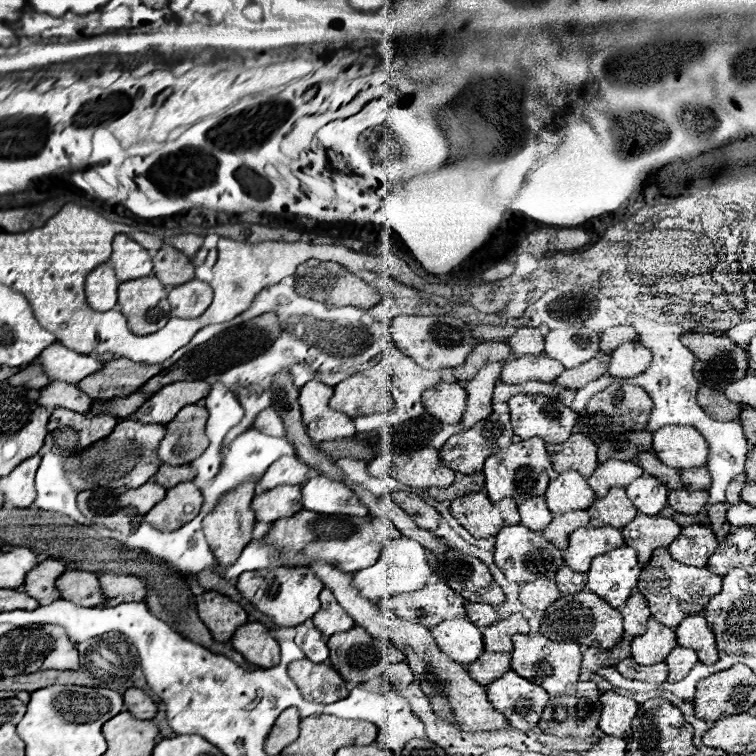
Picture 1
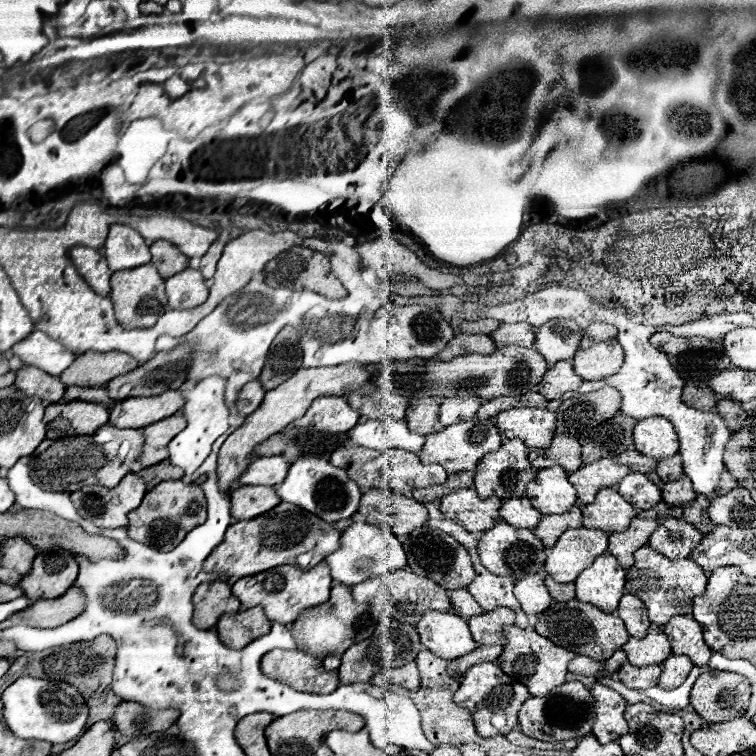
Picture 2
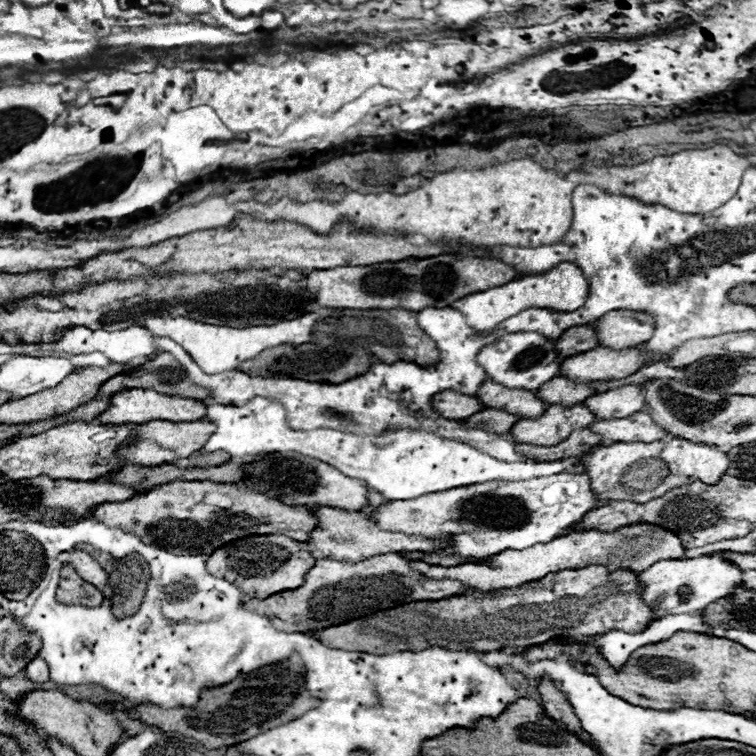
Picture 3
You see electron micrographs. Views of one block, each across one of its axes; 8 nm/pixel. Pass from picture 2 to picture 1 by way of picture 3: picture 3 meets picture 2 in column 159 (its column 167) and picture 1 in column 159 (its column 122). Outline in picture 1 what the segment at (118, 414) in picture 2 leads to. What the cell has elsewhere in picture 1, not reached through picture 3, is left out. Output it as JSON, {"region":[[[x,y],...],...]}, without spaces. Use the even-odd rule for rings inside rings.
{"region":[[[204,380],[194,382],[174,382],[164,388],[160,388],[148,402],[144,402],[130,418],[136,418],[138,422],[164,422],[168,424],[178,410],[182,410],[188,404],[196,404],[202,400],[210,390],[210,384]]]}

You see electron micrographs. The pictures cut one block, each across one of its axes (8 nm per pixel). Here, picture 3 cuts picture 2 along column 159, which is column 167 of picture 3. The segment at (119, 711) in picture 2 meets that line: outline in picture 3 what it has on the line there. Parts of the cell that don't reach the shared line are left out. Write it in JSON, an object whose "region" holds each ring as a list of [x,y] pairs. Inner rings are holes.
{"region":[[[294,652],[288,660],[262,666],[254,672],[234,678],[224,686],[204,692],[194,708],[180,706],[164,710],[156,704],[140,704],[130,706],[128,716],[148,726],[156,726],[162,732],[178,732],[186,738],[194,738],[206,748],[224,748],[236,746],[266,730],[298,720],[304,712],[316,708],[318,704],[320,700],[310,696],[306,690],[306,668],[300,656]]]}

